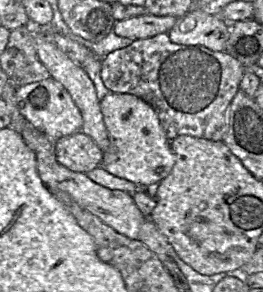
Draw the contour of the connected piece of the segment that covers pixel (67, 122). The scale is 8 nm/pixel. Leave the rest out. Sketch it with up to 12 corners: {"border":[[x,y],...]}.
{"border":[[53,78],[16,88],[21,115],[52,141],[81,131]]}

